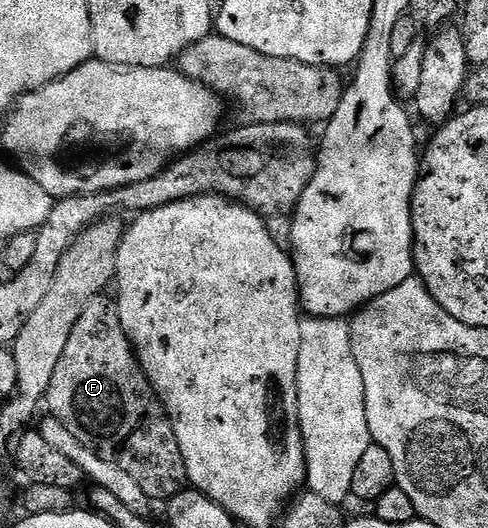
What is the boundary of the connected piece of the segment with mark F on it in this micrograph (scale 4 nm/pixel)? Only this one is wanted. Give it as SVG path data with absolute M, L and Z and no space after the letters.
M105 294L89 302L86 310L82 310L82 318L74 322L74 331L70 333L70 342L66 342L66 351L54 369L54 378L50 378L46 408L51 415L82 446L94 450L98 458L106 458L106 462L114 462L126 474L131 474L146 490L148 499L153 502L166 502L174 494L183 492L189 487L186 474L186 462L182 462L182 450L178 450L178 438L174 438L174 426L164 409L164 403L146 378L142 366L132 349L132 343L126 338L126 330L122 330L120 305L111 295Z

